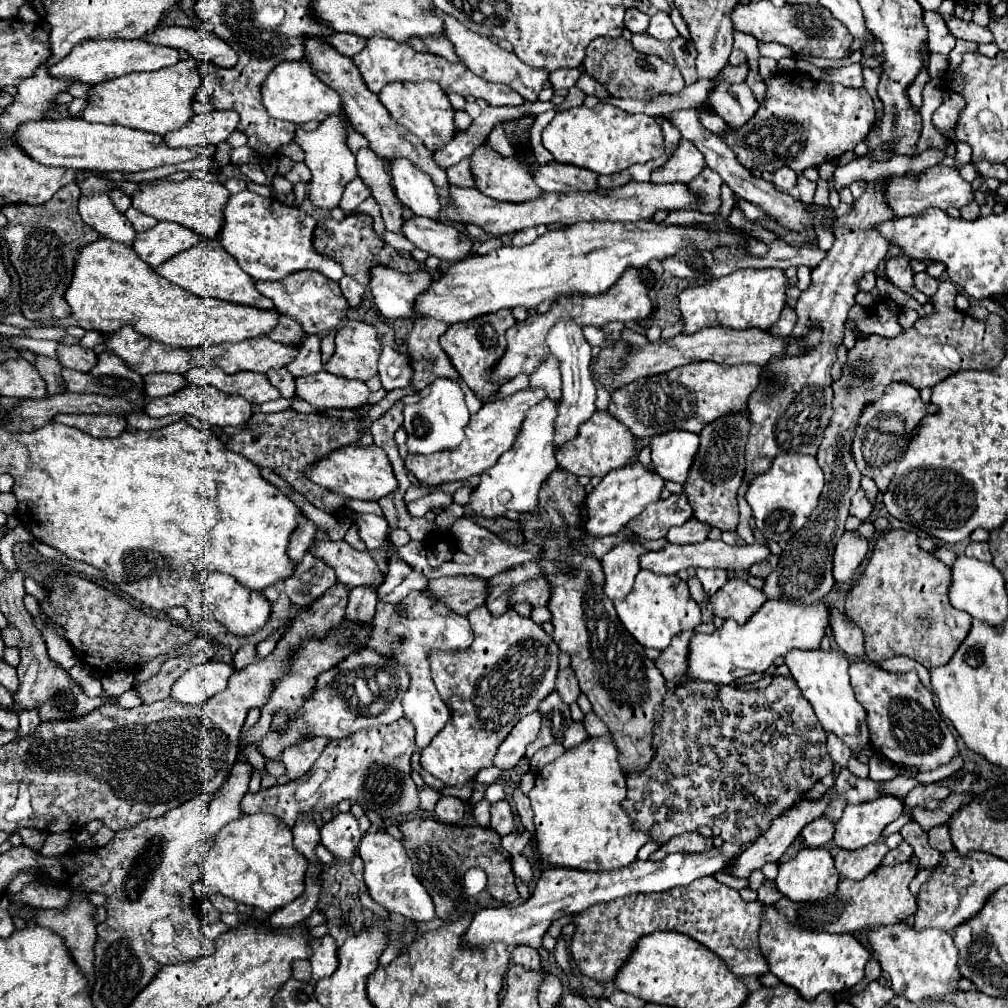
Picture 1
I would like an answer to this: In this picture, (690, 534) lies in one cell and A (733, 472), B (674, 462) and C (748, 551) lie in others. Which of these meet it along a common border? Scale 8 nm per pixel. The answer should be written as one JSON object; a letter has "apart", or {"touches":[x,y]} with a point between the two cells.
{"A":{"touches":[702,521]},"B":"apart","C":{"touches":[687,543]}}

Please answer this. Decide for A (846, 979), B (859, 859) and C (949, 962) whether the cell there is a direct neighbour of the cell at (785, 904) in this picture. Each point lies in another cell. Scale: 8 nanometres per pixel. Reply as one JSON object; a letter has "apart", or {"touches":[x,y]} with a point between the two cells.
{"A":{"touches":[805,929]},"B":{"touches":[862,878]},"C":{"touches":[888,925]}}

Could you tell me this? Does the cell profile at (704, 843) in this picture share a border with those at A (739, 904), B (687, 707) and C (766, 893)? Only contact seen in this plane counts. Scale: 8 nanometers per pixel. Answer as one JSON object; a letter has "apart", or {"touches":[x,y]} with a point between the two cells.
{"A":"apart","B":{"touches":[677,835]},"C":"apart"}

